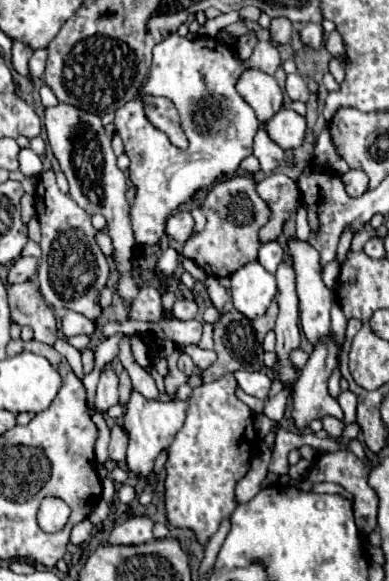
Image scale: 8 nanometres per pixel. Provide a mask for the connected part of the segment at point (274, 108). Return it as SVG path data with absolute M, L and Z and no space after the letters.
M251 67L245 69L235 87L237 87L237 93L253 107L261 123L269 121L283 105L283 93L275 77L259 69L251 69Z

